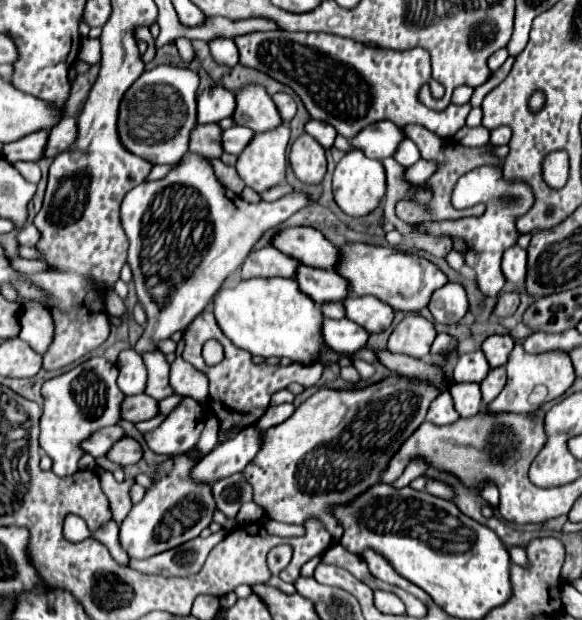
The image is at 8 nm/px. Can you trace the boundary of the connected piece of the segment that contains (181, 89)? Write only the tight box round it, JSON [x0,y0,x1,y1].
[118,64,198,164]

